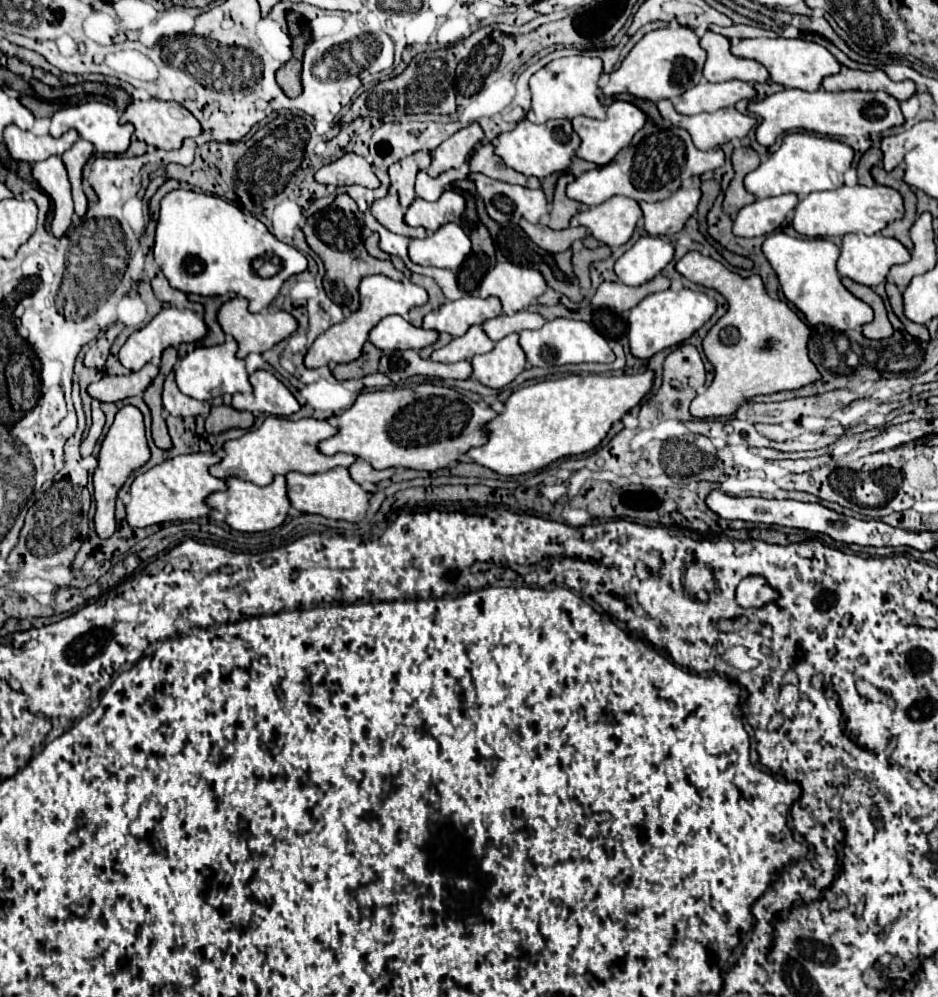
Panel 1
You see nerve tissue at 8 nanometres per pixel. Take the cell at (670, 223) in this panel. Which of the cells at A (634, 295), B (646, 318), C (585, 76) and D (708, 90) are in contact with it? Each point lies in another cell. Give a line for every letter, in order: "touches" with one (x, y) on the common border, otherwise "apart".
A: apart
B: apart
C: apart
D: apart

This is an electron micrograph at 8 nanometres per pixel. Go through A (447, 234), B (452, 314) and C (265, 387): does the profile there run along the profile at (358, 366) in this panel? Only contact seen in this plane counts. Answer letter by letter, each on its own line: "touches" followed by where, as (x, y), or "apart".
A: apart
B: apart
C: apart

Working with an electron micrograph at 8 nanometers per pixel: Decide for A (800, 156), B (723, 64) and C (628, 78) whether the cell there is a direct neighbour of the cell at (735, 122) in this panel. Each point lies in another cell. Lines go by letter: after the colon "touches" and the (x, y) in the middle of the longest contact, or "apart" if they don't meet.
A: apart
B: apart
C: touches (664, 99)

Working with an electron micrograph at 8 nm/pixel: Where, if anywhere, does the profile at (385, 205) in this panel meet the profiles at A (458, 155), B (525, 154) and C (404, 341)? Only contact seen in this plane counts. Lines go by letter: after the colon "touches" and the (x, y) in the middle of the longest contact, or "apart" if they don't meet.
A: apart
B: apart
C: apart

